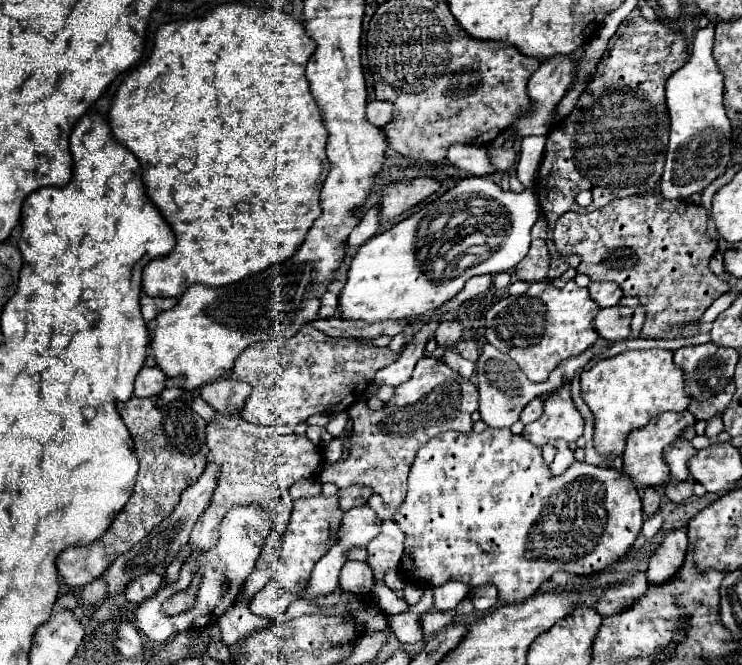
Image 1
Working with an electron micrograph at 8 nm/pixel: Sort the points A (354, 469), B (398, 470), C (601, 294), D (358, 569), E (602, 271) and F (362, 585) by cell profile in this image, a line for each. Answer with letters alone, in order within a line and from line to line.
A B
C
D F
E

